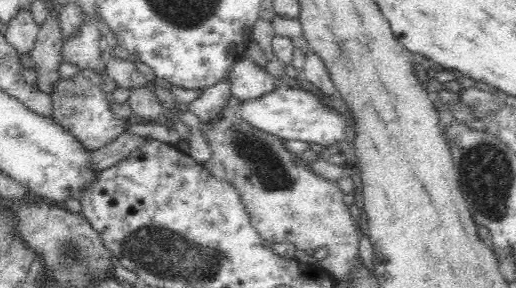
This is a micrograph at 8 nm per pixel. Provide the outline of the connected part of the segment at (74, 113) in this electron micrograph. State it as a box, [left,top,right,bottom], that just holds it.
[51,68,128,151]

